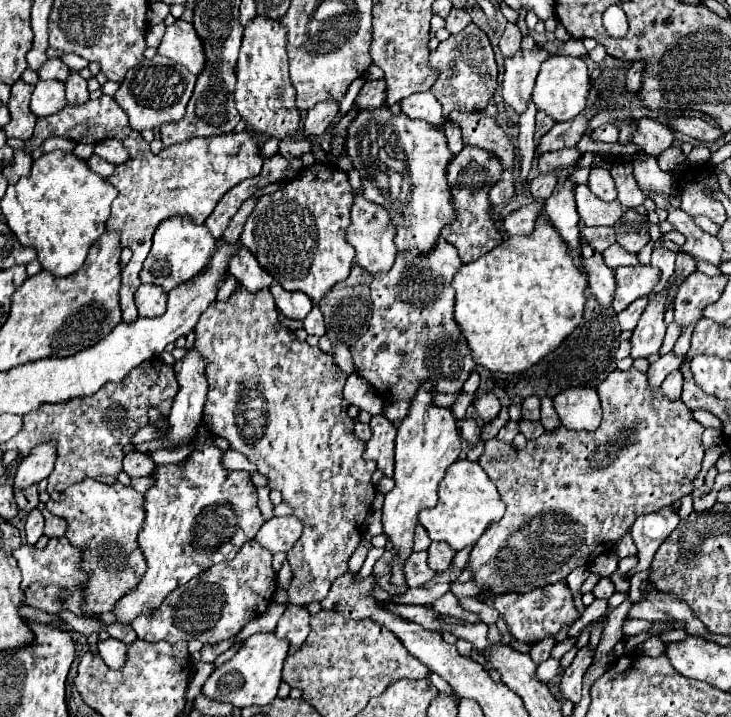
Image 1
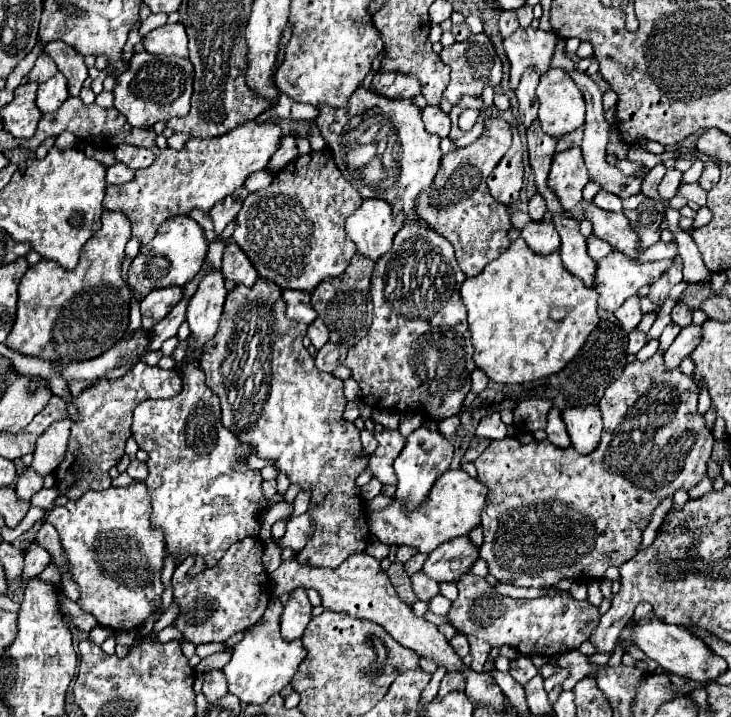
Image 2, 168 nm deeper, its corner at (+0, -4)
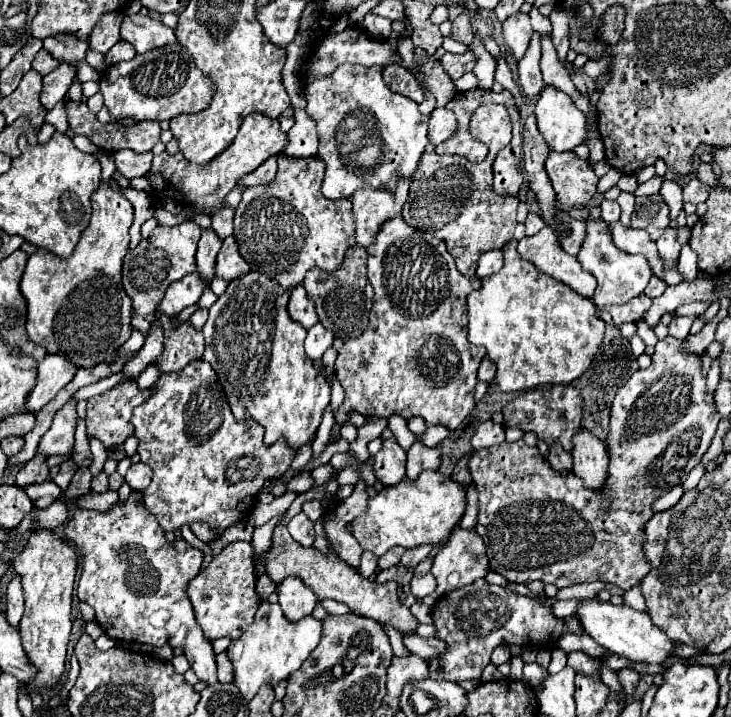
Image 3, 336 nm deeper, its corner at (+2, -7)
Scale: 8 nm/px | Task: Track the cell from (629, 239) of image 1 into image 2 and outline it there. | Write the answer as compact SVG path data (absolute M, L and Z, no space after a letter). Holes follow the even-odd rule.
M644 200L636 210L624 210L624 214L630 220L632 228L638 232L642 250L660 240L660 224L664 222L664 216L656 210L654 200Z

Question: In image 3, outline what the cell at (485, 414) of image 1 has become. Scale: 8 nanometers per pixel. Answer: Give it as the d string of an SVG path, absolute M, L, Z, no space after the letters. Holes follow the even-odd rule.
M484 421L472 437L472 447L478 451L478 449L484 449L484 447L500 445L502 441L504 441L504 427L494 423L494 421Z

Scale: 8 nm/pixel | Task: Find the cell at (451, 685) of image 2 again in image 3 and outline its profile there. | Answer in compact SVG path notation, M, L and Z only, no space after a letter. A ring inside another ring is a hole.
M478 579L468 587L450 591L448 595L440 597L432 617L438 629L436 637L448 643L448 651L442 657L430 659L430 677L456 683L480 679L482 669L490 663L490 653L498 645L518 645L532 651L550 647L552 651L566 633L584 635L584 627L576 615L560 619L552 613L550 599L538 601L532 597L508 593L500 585L490 585L484 579ZM468 655L474 655L474 665L468 663Z

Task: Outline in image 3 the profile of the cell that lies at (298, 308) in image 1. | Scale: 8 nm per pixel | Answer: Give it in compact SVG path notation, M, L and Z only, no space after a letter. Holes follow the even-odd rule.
M298 285L296 289L290 291L290 303L288 303L288 313L294 321L302 323L306 329L310 329L312 325L318 323L318 315L314 311L312 301L308 299L306 291L302 285Z

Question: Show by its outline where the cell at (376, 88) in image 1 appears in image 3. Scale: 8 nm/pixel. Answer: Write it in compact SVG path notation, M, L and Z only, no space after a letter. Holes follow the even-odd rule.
M388 65L384 69L384 83L394 91L394 93L400 93L400 95L406 95L410 97L412 101L416 103L422 103L424 99L424 91L422 91L422 85L416 81L416 77L412 73L408 73L402 65Z

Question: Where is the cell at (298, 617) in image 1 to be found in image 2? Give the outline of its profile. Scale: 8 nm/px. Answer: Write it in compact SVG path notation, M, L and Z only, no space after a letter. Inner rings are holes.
M296 588L294 592L290 592L290 598L284 604L282 622L280 622L282 624L282 636L286 640L302 638L310 620L312 620L312 604L306 596L306 590Z

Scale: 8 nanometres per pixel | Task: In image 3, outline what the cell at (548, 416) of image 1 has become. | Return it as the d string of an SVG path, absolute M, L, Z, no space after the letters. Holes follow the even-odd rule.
M558 443L552 445L552 449L548 453L548 461L556 471L562 471L562 469L570 471L570 467L572 467L572 455Z

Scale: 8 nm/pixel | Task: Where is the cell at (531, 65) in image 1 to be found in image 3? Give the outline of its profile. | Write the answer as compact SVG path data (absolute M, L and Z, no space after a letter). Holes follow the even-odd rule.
M518 13L516 17L504 21L502 27L504 27L504 41L512 49L514 59L518 63L524 57L524 53L530 45L530 37L534 33L534 29L530 25L530 17L526 13Z

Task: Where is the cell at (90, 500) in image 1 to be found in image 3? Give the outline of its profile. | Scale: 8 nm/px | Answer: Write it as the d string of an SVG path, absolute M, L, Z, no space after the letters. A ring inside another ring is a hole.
M132 491L126 501L118 501L108 511L76 509L72 517L66 521L62 537L66 539L68 545L76 549L82 565L82 575L78 581L78 599L86 601L96 611L96 623L102 627L102 631L108 637L116 641L126 641L126 643L136 643L136 641L148 643L154 647L162 647L164 643L172 647L180 647L188 657L196 677L208 687L216 685L218 677L216 677L212 643L202 635L202 629L194 619L192 605L186 595L188 581L192 581L192 577L198 575L204 553L188 545L184 539L176 539L174 543L168 543L156 517L148 513L148 509L140 503L140 499L142 499L142 493Z

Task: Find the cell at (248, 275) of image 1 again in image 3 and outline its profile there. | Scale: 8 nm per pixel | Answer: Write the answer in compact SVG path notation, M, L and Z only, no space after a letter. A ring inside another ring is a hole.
M226 237L222 241L222 249L216 257L216 277L234 281L246 273L250 273L250 265L242 259L234 237Z

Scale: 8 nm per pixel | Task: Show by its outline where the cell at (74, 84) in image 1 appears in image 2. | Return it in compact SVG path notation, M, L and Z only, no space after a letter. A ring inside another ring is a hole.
M50 42L44 46L44 52L58 64L58 70L62 70L62 74L66 76L70 96L78 96L82 90L82 82L88 78L84 56L64 42Z

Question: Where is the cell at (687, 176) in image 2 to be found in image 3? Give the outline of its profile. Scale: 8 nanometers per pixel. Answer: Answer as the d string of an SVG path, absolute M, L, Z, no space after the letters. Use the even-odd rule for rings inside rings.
M666 179L662 183L662 189L660 189L660 195L662 199L668 203L670 209L670 219L674 221L682 209L682 185L678 181L670 181Z

